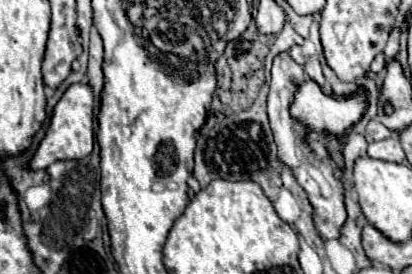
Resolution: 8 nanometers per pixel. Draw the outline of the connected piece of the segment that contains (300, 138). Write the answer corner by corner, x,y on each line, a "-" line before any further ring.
278,53
274,57
272,81
270,81
270,93
268,93
270,127
278,145
280,161
284,161
284,165
288,165
294,171
298,183
304,187
304,191
312,201
316,229
324,239
340,237
340,227
346,221
346,209
342,201
342,181
332,175
332,161
326,149
322,147
322,143
318,141
318,137
314,133
308,135
300,125
296,125
296,121
292,121
288,113
288,105
292,103
292,89
296,89
296,81
300,81
300,77
308,77
308,75
304,73
304,67
298,65
288,53

